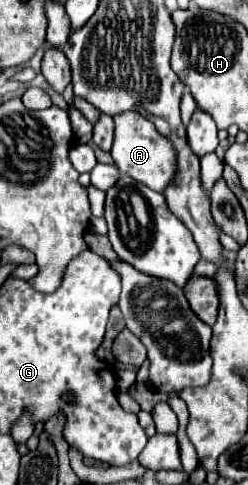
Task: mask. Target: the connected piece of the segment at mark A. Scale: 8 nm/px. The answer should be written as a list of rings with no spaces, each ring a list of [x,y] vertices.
[[[125,112],[115,116],[115,142],[113,142],[111,156],[123,174],[131,176],[137,182],[143,182],[145,186],[149,186],[159,194],[165,192],[165,188],[173,182],[177,174],[175,148],[165,136],[161,136],[155,130],[153,122],[149,122],[139,112]]]

